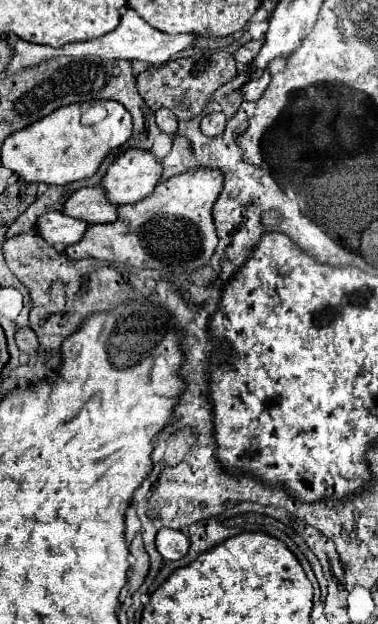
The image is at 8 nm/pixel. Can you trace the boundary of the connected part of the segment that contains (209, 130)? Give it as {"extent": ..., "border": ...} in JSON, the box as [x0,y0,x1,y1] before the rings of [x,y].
{"extent":[201,113,227,137],"border":[[[209,113],[201,119],[201,133],[207,137],[217,137],[225,131],[225,123],[227,123],[225,113]]]}

